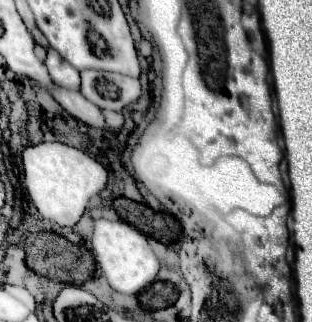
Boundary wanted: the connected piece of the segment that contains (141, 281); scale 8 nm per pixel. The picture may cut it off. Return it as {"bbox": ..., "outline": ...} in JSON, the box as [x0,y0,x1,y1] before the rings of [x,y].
{"bbox":[91,219,159,295],"outline":[[[97,219],[93,237],[91,237],[91,253],[95,257],[99,271],[105,275],[107,283],[117,293],[125,293],[125,295],[141,293],[147,285],[151,285],[155,281],[157,271],[159,271],[159,259],[151,251],[147,237],[125,221]]]}

